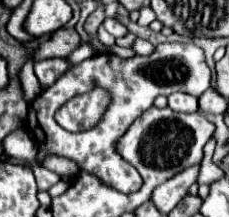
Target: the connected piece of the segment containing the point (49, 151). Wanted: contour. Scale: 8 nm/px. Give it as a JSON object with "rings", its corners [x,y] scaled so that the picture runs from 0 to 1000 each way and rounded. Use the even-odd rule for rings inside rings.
{"rings":[[[707,198],[681,217],[681,235],[655,263],[576,263],[576,272],[524,272],[489,244],[428,244],[376,281],[358,281],[332,309],[306,309],[218,410],[201,410],[183,438],[166,438],[131,493],[122,493],[122,594],[148,613],[166,650],[166,742],[183,742],[210,714],[297,724],[349,760],[349,788],[393,788],[428,806],[445,834],[498,853],[533,889],[576,889],[620,862],[611,797],[550,742],[498,705],[498,668],[533,613],[576,576],[576,558],[638,512],[690,438],[742,438],[760,419],[795,419],[847,447],[873,447],[926,373],[917,309],[900,300],[891,235],[847,198]],[[410,392],[463,392],[480,410],[480,438],[498,465],[480,475],[480,502],[463,512],[463,539],[376,613],[306,613],[253,585],[236,558],[236,521],[323,438],[358,438],[393,419]]]}

